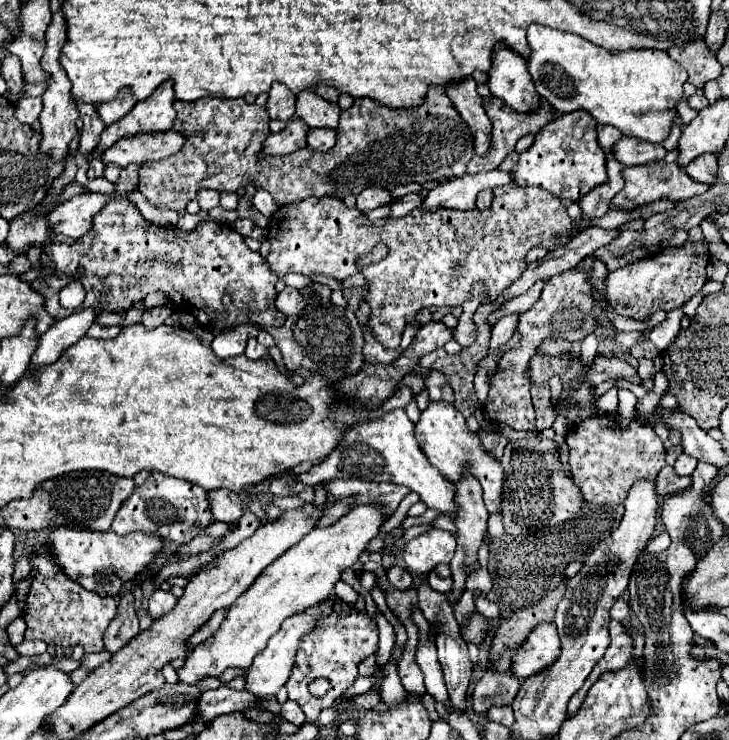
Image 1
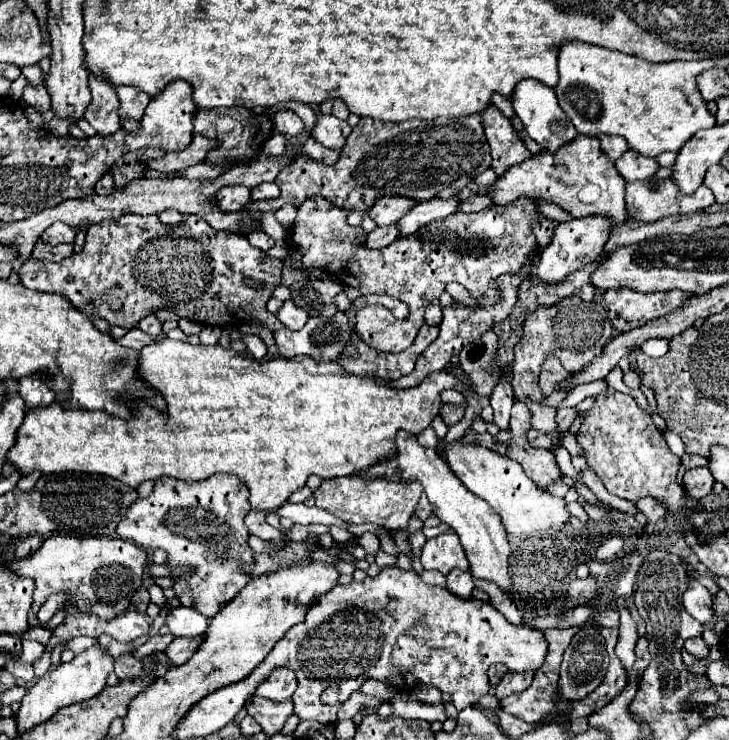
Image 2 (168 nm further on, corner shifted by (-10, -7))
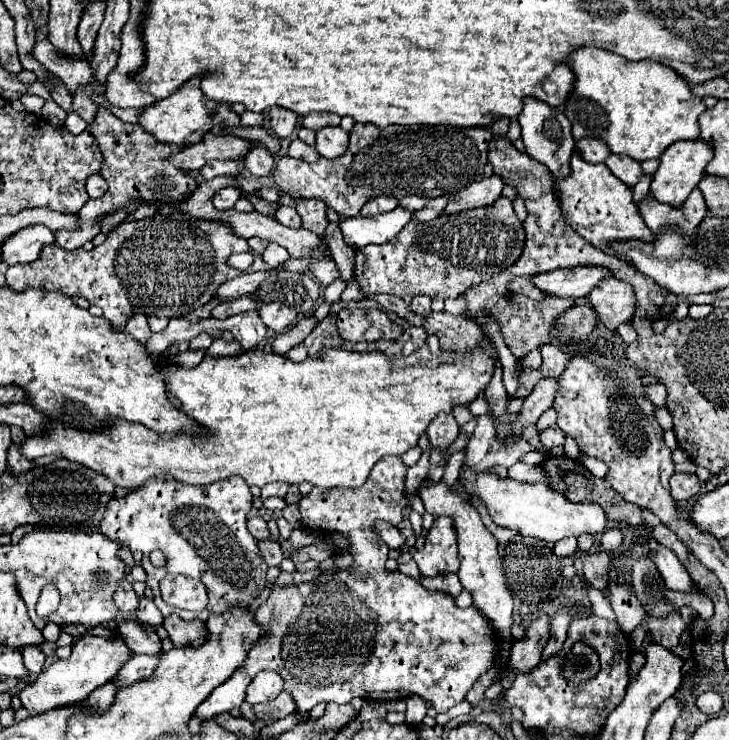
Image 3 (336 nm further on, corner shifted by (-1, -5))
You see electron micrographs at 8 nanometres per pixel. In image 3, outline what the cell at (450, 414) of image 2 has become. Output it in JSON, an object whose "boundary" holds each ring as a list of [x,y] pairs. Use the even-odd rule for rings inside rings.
{"boundary":[[[441,414],[437,416],[437,420],[433,420],[433,424],[429,424],[427,428],[427,438],[431,442],[431,448],[449,448],[453,444],[453,440],[459,436],[459,426],[453,418],[453,414]]]}

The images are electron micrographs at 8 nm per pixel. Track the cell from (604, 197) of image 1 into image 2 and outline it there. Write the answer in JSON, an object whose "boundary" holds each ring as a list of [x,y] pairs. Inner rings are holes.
{"boundary":[[[586,216],[586,218],[576,218],[570,222],[558,224],[552,244],[540,252],[540,262],[538,266],[534,266],[534,276],[540,278],[542,282],[560,282],[570,272],[592,262],[602,252],[602,246],[606,244],[610,234],[610,226],[612,226],[610,218],[604,218],[604,216]]]}

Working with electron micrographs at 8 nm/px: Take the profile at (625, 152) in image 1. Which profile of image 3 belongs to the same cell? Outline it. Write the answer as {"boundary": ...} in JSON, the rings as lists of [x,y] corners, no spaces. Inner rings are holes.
{"boundary":[[[611,154],[605,160],[607,168],[613,172],[613,176],[617,176],[623,184],[627,184],[629,188],[633,188],[641,176],[641,164],[637,164],[635,160],[629,160],[627,156],[617,156]]]}

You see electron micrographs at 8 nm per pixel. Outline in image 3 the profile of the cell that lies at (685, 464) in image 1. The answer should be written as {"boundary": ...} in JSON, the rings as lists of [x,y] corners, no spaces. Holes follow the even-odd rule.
{"boundary":[[[675,472],[671,476],[671,496],[675,500],[689,500],[693,496],[697,496],[701,490],[699,478],[695,474],[681,474]]]}

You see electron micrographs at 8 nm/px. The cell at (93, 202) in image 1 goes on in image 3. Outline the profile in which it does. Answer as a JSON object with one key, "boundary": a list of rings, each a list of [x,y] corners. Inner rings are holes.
{"boundary":[[[29,226],[23,228],[19,232],[15,232],[13,236],[9,236],[3,246],[1,246],[1,256],[3,262],[13,266],[13,264],[29,264],[33,260],[37,260],[41,248],[45,244],[53,244],[55,242],[54,232],[45,226]]]}

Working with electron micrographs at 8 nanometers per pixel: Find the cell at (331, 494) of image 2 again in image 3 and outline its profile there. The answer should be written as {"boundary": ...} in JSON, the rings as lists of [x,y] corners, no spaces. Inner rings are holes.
{"boundary":[[[385,456],[373,466],[363,486],[327,490],[313,488],[305,498],[301,498],[299,510],[303,528],[317,532],[339,532],[343,538],[347,538],[353,566],[347,570],[325,572],[311,582],[273,586],[269,598],[253,616],[255,624],[263,630],[261,638],[249,650],[245,664],[239,666],[223,684],[219,684],[219,688],[209,694],[209,700],[199,704],[195,716],[211,720],[221,712],[239,708],[245,698],[245,688],[261,670],[275,670],[283,676],[285,690],[293,696],[299,712],[309,712],[319,702],[347,704],[353,698],[389,702],[407,698],[411,694],[433,702],[437,712],[447,712],[455,704],[463,702],[475,680],[493,666],[493,636],[485,632],[485,620],[481,620],[477,608],[457,608],[453,596],[429,592],[415,578],[385,570],[389,548],[375,534],[375,522],[385,520],[395,526],[403,520],[403,506],[409,504],[409,498],[403,494],[405,474],[407,466],[399,456]]]}

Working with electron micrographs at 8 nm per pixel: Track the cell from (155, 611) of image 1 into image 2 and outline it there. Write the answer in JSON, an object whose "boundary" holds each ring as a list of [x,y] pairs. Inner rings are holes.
{"boundary":[[[176,606],[168,610],[166,624],[172,636],[198,636],[208,628],[206,616],[198,614],[198,610],[190,610],[186,606]]]}

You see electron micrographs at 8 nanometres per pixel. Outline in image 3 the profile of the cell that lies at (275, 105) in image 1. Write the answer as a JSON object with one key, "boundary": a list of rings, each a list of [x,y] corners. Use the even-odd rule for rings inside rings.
{"boundary":[[[281,106],[273,108],[273,110],[269,110],[269,126],[275,132],[275,136],[287,138],[293,134],[293,130],[297,126],[297,114],[293,114]]]}

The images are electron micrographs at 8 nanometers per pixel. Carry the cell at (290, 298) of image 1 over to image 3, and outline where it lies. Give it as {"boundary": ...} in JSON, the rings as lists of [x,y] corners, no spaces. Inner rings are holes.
{"boundary":[[[263,304],[259,308],[259,316],[267,328],[271,328],[275,334],[281,334],[289,326],[297,322],[297,312],[285,304]]]}

